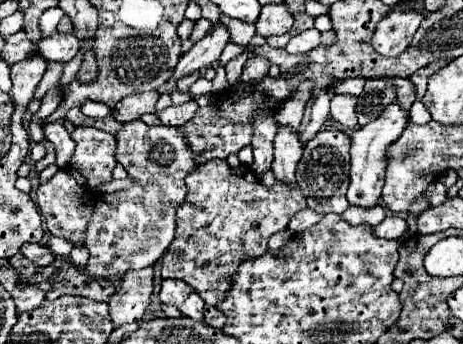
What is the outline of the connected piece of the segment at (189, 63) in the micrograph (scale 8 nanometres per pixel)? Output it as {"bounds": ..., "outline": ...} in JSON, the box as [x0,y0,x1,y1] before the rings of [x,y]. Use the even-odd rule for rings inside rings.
{"bounds":[166,24,230,90],"outline":[[[216,24],[214,30],[210,32],[210,36],[202,38],[198,44],[192,46],[190,52],[182,54],[182,58],[178,60],[178,66],[174,68],[172,78],[166,82],[166,90],[176,88],[176,84],[178,84],[180,78],[190,76],[194,72],[200,72],[206,66],[212,66],[220,58],[222,50],[224,50],[224,46],[228,42],[230,42],[228,30],[222,24]]]}

